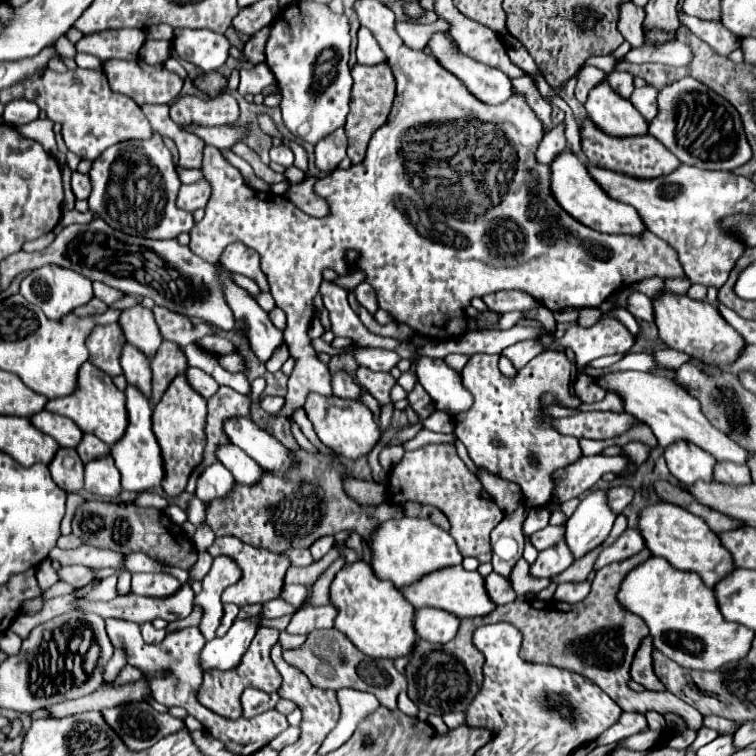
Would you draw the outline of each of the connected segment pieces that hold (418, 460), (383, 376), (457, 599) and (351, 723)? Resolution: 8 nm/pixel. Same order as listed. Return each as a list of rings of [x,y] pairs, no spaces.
[[[428,444],[418,450],[406,452],[400,464],[396,464],[390,472],[390,490],[388,496],[396,504],[404,504],[408,500],[420,504],[432,504],[440,508],[450,520],[450,534],[458,544],[462,556],[474,556],[480,562],[490,562],[490,532],[494,524],[502,520],[502,510],[480,496],[480,480],[466,468],[466,464],[456,454],[456,448],[450,444]]]
[[[360,366],[356,378],[380,404],[390,404],[390,390],[396,384],[390,372],[370,372],[370,368]]]
[[[454,566],[454,568],[444,568],[440,572],[432,572],[430,576],[424,576],[422,580],[418,580],[418,584],[410,584],[410,588],[400,588],[400,592],[414,608],[434,606],[434,608],[442,608],[446,612],[452,612],[458,618],[486,616],[488,612],[492,612],[496,608],[494,602],[486,594],[484,578],[478,572],[464,570],[462,566]]]
[[[342,688],[336,694],[338,694],[340,708],[342,708],[342,716],[340,716],[336,728],[324,740],[324,744],[320,748],[320,754],[326,754],[326,752],[332,752],[334,748],[340,748],[352,736],[352,732],[356,730],[358,720],[366,718],[368,712],[374,712],[380,706],[378,698],[370,692]]]

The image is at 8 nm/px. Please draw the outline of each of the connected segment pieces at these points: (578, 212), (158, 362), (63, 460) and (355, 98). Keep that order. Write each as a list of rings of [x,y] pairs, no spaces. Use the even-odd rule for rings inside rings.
[[[564,150],[558,154],[550,164],[550,194],[554,194],[554,200],[578,222],[582,222],[588,228],[594,228],[598,232],[606,234],[642,234],[646,226],[642,224],[638,212],[632,206],[626,206],[622,202],[616,202],[604,194],[604,190],[590,178],[584,162]]]
[[[164,340],[156,352],[156,356],[150,362],[152,368],[152,394],[150,394],[150,404],[154,406],[162,394],[166,392],[168,384],[182,374],[186,366],[186,356],[180,352],[178,344]]]
[[[58,448],[48,470],[56,486],[68,494],[84,488],[84,464],[74,448]]]
[[[356,64],[352,68],[352,78],[354,78],[354,86],[352,86],[352,96],[350,96],[350,112],[348,112],[344,128],[346,128],[348,140],[347,155],[350,156],[352,164],[358,164],[366,154],[366,146],[372,134],[386,122],[390,114],[396,84],[394,84],[394,76],[388,64],[378,64],[378,66]]]

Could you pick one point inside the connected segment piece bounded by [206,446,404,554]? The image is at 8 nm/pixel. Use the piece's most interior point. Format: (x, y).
(276, 514)

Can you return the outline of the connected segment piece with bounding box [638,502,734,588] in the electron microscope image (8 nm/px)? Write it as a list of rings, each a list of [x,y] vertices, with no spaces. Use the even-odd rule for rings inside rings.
[[[654,502],[642,508],[638,518],[638,530],[646,540],[646,548],[652,556],[666,558],[674,568],[696,572],[708,588],[714,588],[730,570],[734,570],[730,552],[720,544],[718,536],[706,526],[706,522],[684,508],[678,508],[668,502]]]

